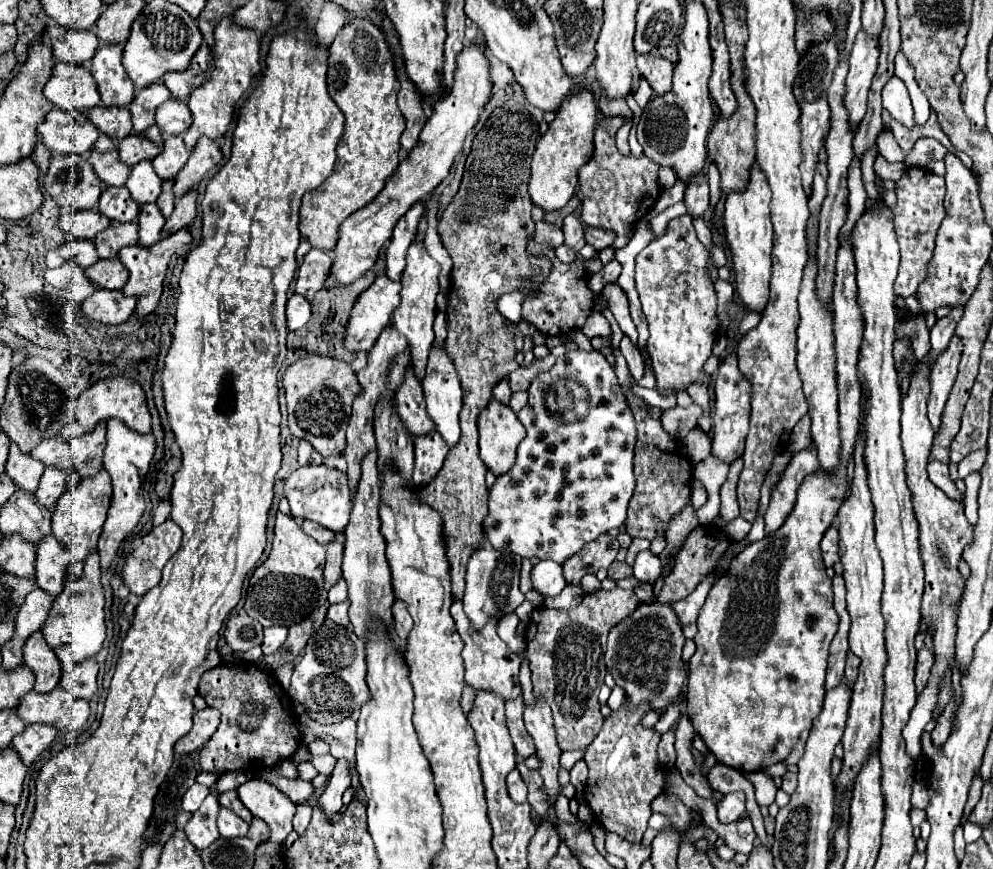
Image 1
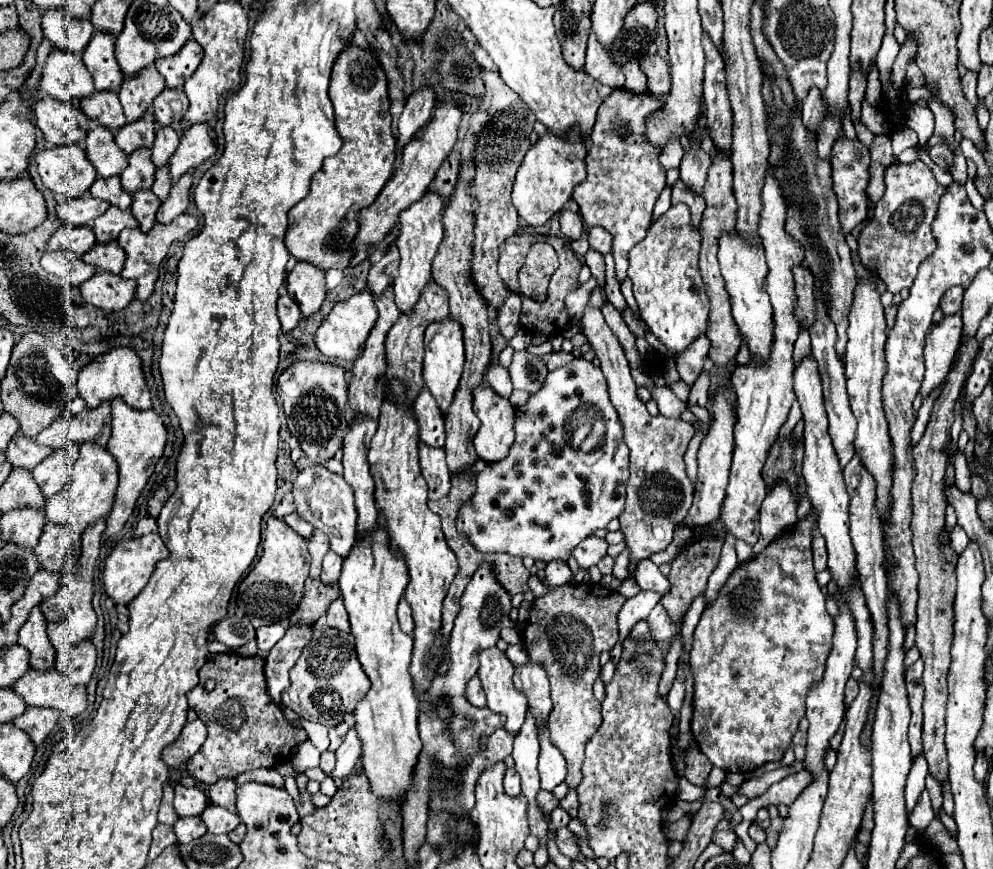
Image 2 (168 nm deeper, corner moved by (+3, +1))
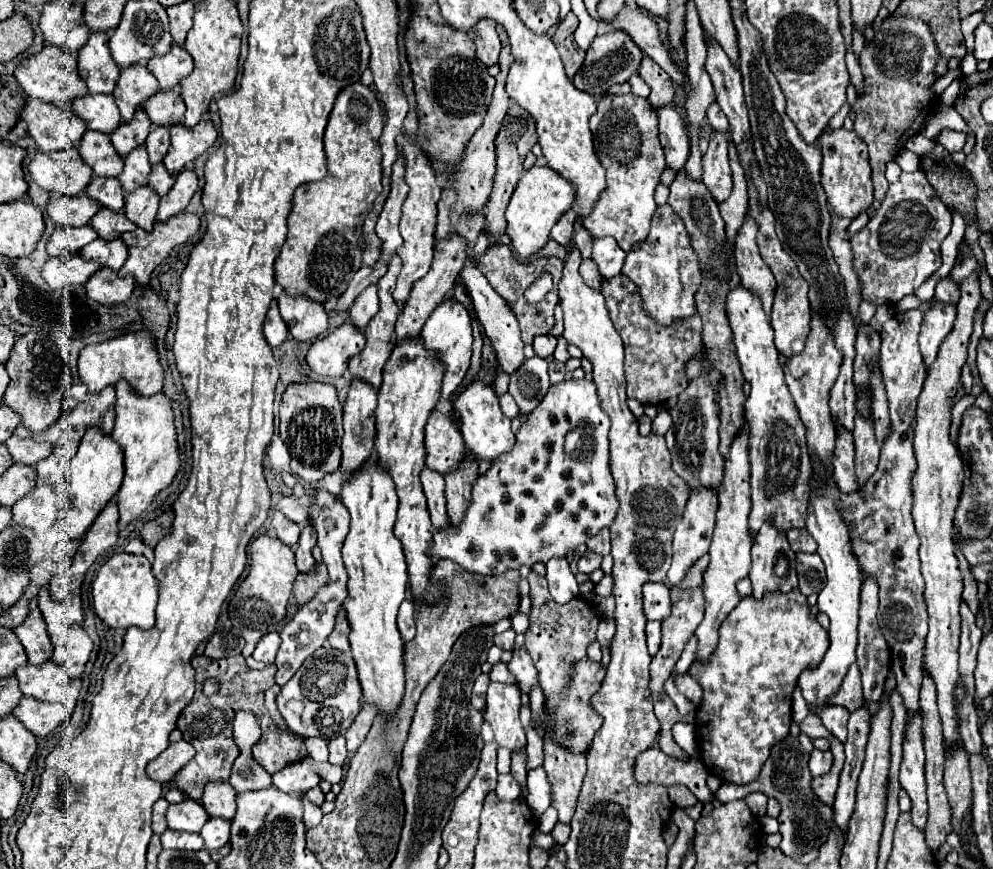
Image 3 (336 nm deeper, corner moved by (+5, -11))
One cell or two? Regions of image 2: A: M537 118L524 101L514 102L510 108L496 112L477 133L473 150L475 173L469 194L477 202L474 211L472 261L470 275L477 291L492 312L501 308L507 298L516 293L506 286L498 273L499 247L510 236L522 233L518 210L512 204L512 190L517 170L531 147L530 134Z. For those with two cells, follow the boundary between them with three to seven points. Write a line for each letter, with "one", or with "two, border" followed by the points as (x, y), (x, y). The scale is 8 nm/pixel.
A: one

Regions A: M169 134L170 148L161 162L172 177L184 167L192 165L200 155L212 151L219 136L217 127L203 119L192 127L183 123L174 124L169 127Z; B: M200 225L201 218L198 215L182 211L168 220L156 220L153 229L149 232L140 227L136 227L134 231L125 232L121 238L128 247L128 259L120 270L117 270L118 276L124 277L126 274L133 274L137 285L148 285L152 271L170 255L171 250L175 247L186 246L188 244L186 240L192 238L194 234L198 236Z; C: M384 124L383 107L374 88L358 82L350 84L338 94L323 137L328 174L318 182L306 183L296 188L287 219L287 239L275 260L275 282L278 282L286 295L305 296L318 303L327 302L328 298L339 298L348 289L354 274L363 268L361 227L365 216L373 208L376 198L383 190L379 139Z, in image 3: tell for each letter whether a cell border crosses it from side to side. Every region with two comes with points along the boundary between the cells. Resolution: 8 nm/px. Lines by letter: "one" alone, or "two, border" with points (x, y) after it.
A: one
B: one
C: one

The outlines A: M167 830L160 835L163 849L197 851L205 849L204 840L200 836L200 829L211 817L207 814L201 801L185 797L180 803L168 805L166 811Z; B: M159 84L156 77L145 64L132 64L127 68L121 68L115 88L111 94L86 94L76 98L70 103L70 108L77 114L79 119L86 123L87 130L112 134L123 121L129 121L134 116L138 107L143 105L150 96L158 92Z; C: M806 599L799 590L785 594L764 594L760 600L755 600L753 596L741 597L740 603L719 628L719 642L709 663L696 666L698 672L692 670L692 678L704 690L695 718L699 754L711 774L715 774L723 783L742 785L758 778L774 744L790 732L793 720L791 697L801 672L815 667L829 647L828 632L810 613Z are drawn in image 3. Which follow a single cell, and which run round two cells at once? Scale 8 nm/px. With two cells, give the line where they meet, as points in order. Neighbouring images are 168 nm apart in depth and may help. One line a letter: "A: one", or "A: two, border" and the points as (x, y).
A: two, border (167, 829), (183, 831), (199, 833)
B: two, border (111, 94), (118, 108), (122, 121)
C: one

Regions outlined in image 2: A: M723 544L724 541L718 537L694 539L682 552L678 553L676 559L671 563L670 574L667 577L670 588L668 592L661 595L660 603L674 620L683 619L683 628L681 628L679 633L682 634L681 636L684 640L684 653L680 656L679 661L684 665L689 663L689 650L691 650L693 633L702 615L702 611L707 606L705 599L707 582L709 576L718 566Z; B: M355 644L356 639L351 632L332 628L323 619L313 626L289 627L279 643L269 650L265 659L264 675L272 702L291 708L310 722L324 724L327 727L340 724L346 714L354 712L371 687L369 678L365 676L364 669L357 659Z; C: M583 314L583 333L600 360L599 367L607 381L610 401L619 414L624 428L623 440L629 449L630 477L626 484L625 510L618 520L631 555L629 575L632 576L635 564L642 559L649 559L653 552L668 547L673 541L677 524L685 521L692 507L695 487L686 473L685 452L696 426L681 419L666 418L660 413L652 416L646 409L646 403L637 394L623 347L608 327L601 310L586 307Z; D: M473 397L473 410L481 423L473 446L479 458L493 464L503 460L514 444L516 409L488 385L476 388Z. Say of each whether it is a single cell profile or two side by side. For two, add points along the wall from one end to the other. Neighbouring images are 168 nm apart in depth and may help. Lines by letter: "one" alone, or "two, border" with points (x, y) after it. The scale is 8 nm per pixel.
A: two, border (704, 593), (700, 593), (692, 601), (685, 611), (683, 618)
B: two, border (312, 626), (311, 637), (288, 671), (289, 684), (281, 694), (282, 705)
C: one
D: one

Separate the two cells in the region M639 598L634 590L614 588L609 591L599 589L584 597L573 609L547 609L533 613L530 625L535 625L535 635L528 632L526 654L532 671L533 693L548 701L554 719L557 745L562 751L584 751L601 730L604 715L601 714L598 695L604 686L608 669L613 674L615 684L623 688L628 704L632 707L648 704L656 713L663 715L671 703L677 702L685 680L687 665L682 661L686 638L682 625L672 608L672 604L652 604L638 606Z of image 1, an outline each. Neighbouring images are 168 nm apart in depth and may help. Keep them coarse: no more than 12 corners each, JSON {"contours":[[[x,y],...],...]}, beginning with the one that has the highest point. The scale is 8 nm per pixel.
{"contours":[[[599,589],[533,613],[526,654],[557,745],[601,730],[610,629],[634,590]],[[672,604],[610,629],[606,668],[632,707],[677,702],[686,638]]]}

